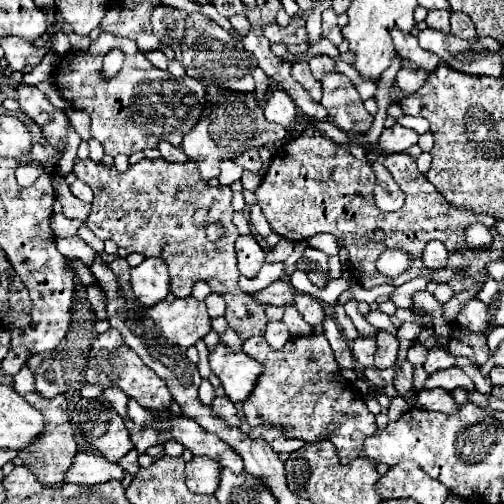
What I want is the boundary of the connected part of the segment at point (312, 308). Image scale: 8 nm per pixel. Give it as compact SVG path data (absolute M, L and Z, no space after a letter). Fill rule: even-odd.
M294 293L294 307L298 309L298 313L302 315L302 319L310 325L316 325L316 323L322 323L324 319L324 307L322 307L322 301L306 295L306 293Z

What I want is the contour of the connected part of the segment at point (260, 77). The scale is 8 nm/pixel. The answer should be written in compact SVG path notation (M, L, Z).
M256 67L254 71L252 71L252 77L254 77L254 81L256 81L256 93L266 93L266 89L270 87L270 77L260 69L260 67Z

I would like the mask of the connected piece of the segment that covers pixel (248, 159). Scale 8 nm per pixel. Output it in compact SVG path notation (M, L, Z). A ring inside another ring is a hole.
M248 149L240 157L236 157L234 163L238 163L240 167L244 167L244 169L248 169L252 173L258 173L262 169L262 163L260 163L260 157L258 157L258 149Z

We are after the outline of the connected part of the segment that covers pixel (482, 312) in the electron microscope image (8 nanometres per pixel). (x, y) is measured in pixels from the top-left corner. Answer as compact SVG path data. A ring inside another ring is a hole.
M468 299L464 303L464 307L458 313L456 319L460 325L472 329L472 331L486 331L490 325L490 313L488 313L488 305L482 303L480 299Z

